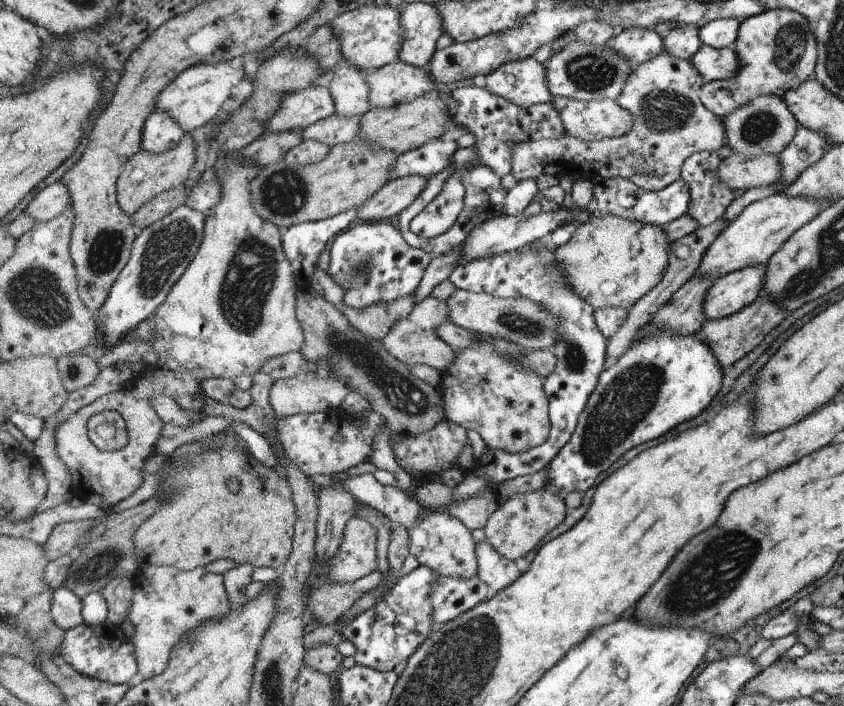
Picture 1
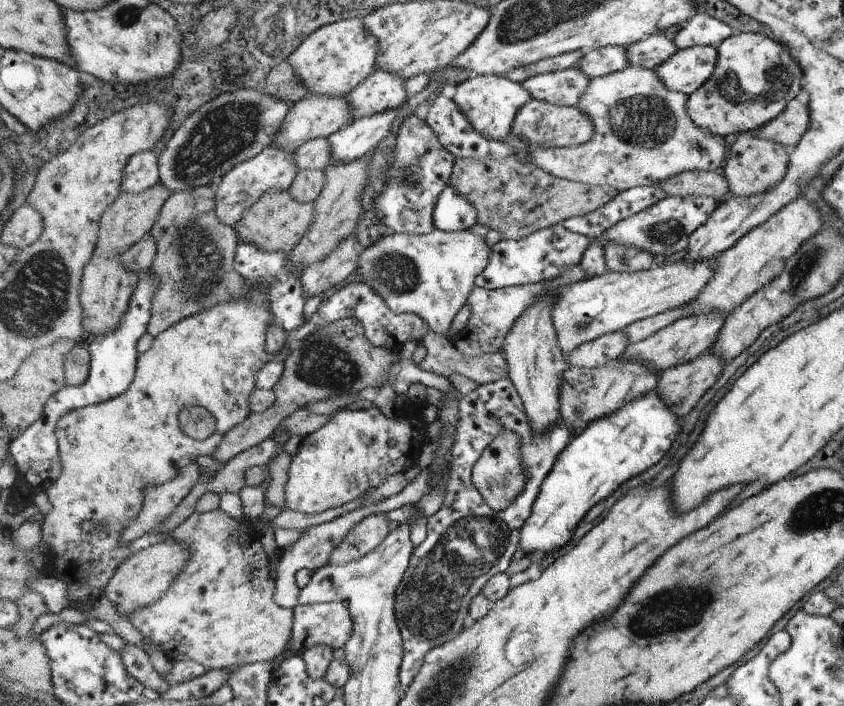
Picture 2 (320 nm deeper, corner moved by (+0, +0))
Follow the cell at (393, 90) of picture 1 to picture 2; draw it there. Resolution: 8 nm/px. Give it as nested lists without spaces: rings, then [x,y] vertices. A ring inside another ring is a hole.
[[[312,95],[295,102],[286,116],[280,133],[273,138],[271,145],[283,151],[294,151],[306,141],[325,138],[339,131],[354,120],[351,116],[351,103],[348,96],[331,97],[328,95]]]

